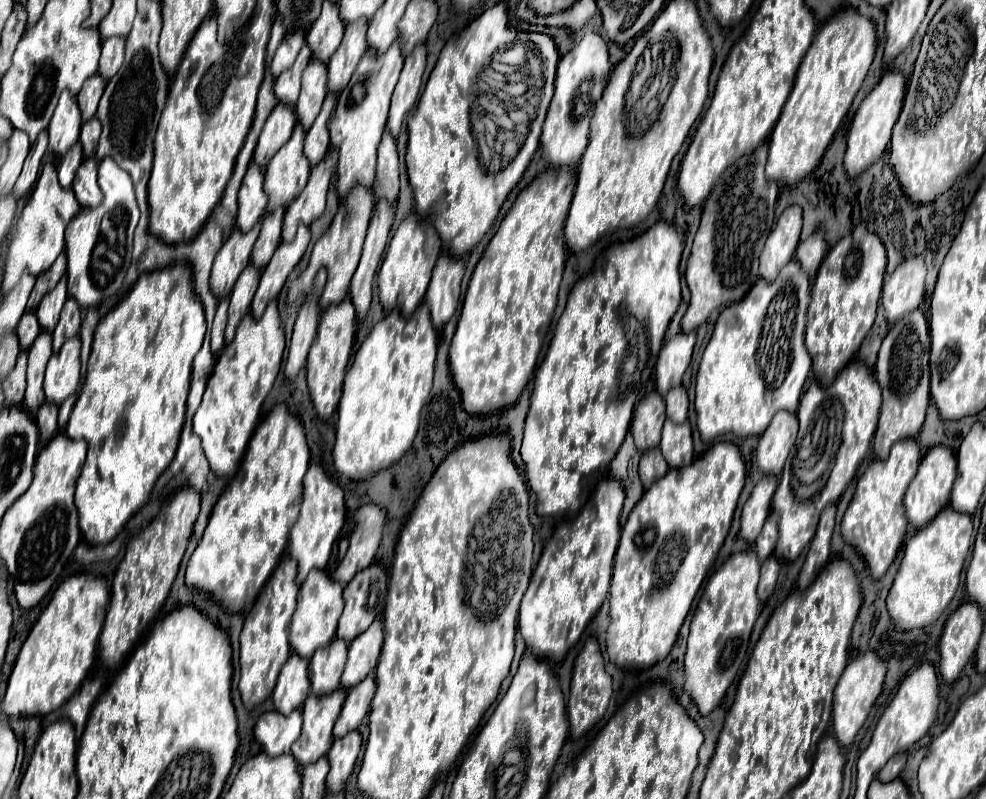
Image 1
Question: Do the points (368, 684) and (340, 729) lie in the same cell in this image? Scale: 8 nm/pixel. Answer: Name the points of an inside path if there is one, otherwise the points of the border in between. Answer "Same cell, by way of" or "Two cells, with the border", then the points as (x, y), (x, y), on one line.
Same cell, by way of (355, 713), (341, 727)

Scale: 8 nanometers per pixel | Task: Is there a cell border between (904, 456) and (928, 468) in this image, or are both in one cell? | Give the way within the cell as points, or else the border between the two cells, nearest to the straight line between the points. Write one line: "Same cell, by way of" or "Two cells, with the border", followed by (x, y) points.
Two cells, with the border (910, 527), (903, 505), (903, 497), (917, 474), (923, 453)

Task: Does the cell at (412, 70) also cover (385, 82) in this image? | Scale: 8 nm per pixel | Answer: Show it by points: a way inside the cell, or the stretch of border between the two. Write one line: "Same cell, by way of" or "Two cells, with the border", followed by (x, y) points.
Two cells, with the border (401, 73), (404, 65), (404, 56)

